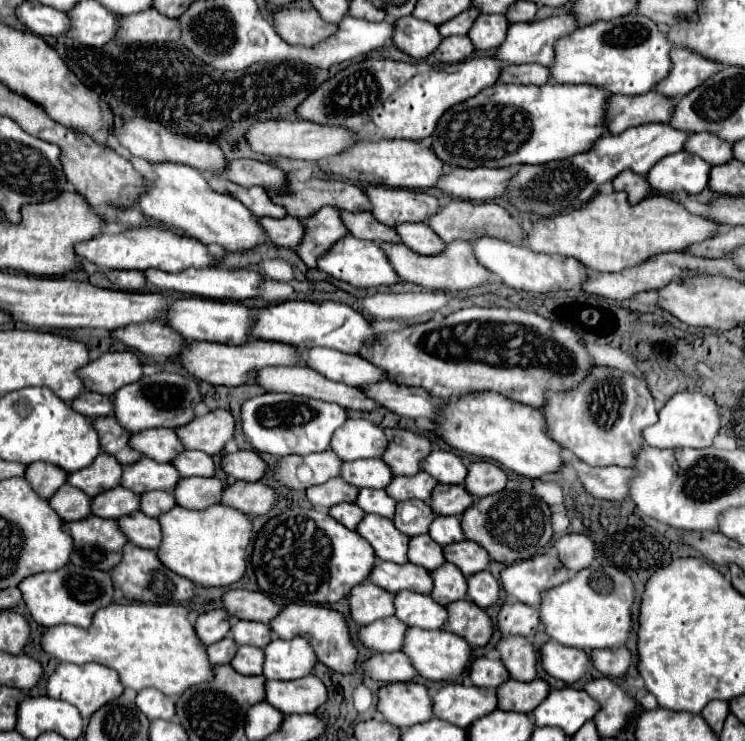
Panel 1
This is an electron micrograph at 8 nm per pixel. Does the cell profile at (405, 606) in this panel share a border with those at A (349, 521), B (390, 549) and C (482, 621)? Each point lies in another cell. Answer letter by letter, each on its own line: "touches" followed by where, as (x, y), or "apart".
A: apart
B: apart
C: touches (446, 617)

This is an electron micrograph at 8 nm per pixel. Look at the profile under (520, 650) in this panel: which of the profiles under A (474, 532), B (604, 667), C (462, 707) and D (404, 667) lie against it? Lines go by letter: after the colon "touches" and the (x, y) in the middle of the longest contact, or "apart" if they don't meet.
A: apart
B: apart
C: apart
D: apart

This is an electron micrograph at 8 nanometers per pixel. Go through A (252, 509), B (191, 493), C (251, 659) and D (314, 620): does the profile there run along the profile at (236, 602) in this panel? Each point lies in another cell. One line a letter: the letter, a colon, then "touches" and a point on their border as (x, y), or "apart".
A: apart
B: apart
C: apart
D: touches (275, 615)

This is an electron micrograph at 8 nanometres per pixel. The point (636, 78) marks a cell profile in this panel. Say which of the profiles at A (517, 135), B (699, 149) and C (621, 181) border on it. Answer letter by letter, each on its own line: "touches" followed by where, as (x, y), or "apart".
A: touches (581, 83)
B: apart
C: apart

